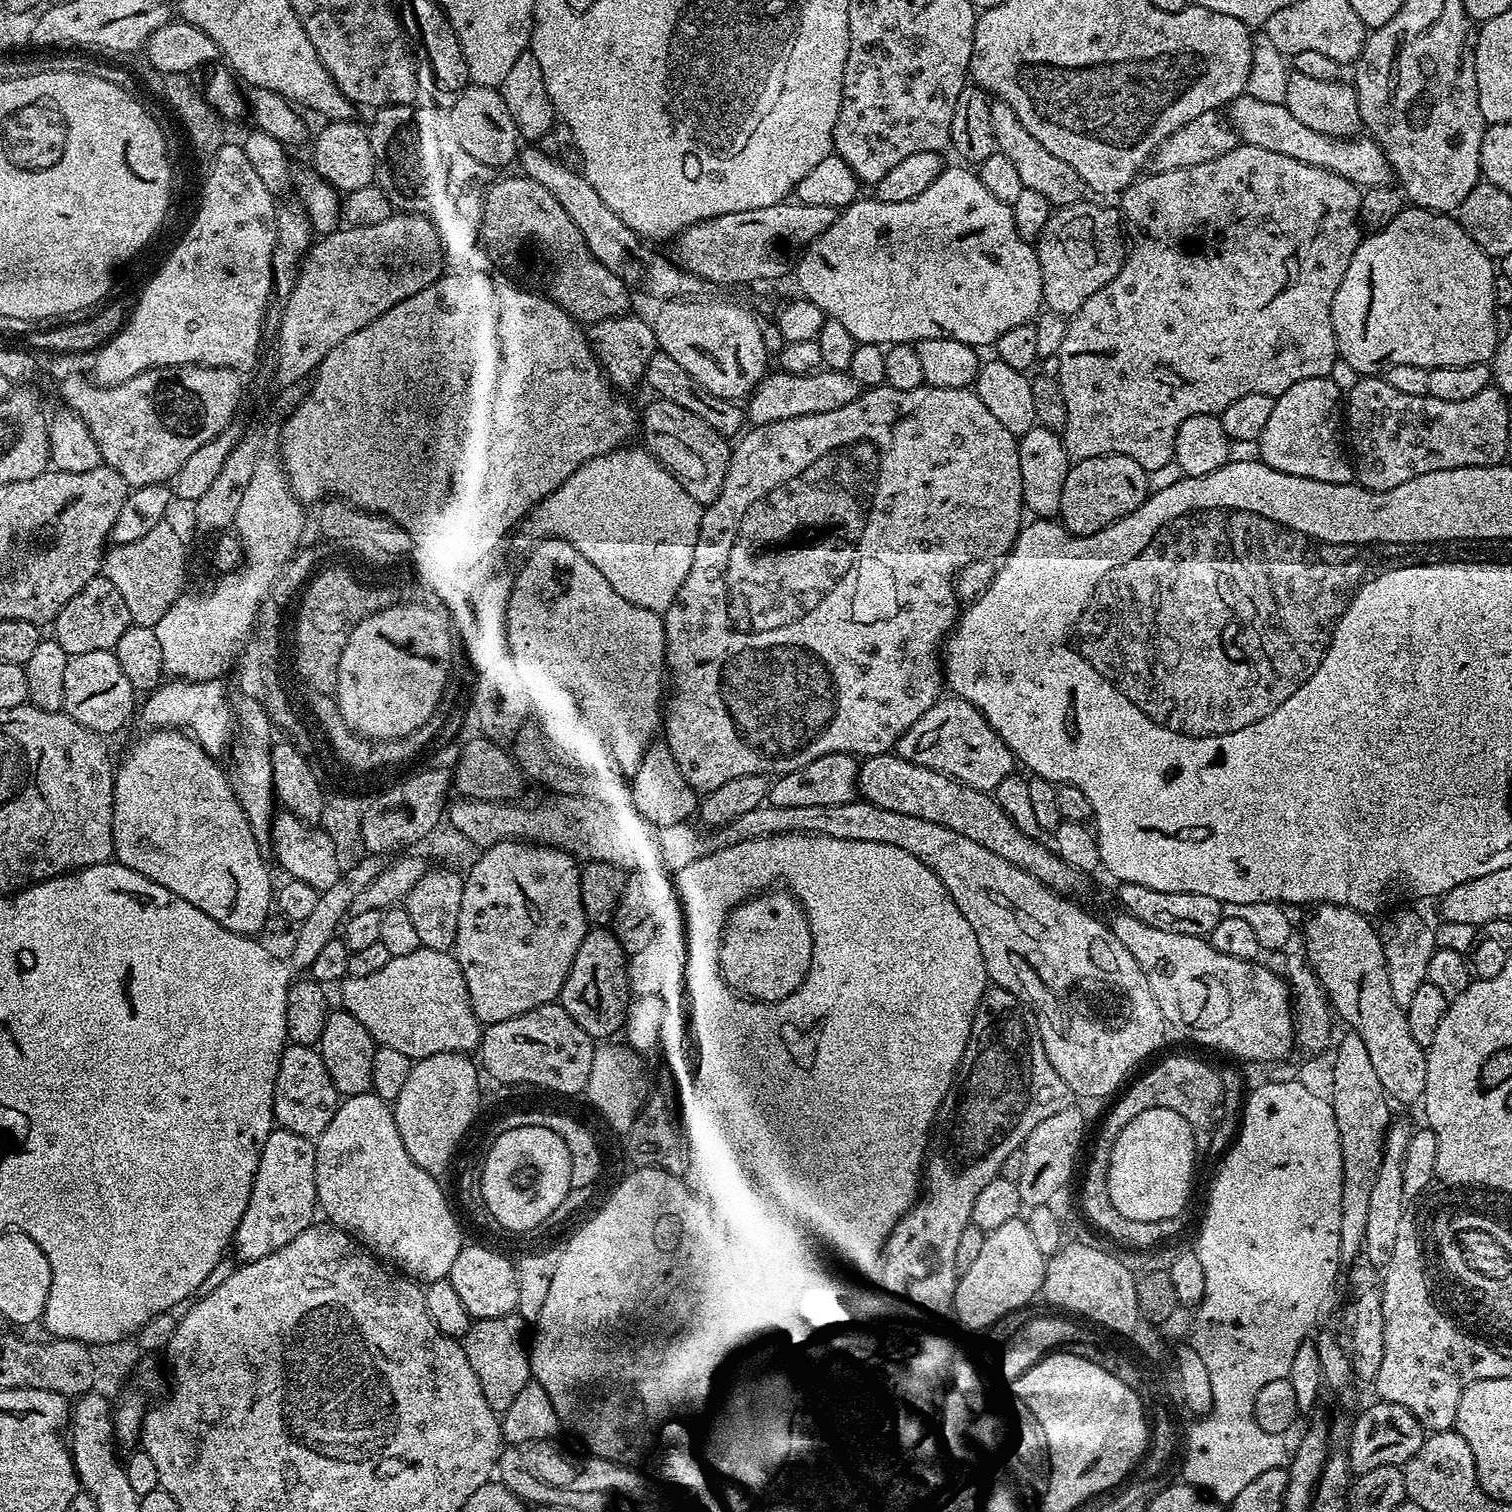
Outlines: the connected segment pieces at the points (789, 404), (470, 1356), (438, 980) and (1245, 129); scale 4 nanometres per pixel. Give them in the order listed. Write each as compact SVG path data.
M772 370L763 376L758 386L746 400L746 416L753 425L769 424L786 418L806 414L826 414L826 410L839 410L854 402L862 391L862 385L847 372L821 370L810 374L788 374Z
M515 1314L472 1320L468 1326L468 1333L462 1338L462 1343L466 1358L470 1362L470 1370L474 1370L474 1378L478 1378L478 1386L486 1402L492 1407L493 1412L502 1414L506 1406L510 1406L518 1390L522 1390L522 1386L530 1383L526 1321Z
M417 948L410 954L389 958L386 966L365 977L348 976L339 985L343 1011L349 1012L372 1035L377 1045L398 1050L413 1062L430 1058L439 1052L463 1052L472 1054L480 1047L482 1025L468 1004L468 992L455 955L451 951L439 952L429 948Z
M1247 94L1240 96L1227 105L1226 115L1229 124L1243 143L1250 146L1262 146L1262 150L1274 150L1274 154L1287 154L1290 158L1298 158L1298 162L1306 162L1310 166L1318 166L1346 178L1357 188L1377 188L1380 184L1388 184L1393 179L1392 167L1388 164L1386 154L1379 144L1371 138L1349 138L1335 140L1324 134L1310 130L1283 104L1260 102Z

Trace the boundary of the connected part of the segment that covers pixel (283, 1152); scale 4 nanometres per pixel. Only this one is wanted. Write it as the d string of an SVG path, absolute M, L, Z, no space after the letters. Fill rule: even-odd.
M279 1126L273 1127L262 1146L258 1170L250 1190L250 1202L246 1202L242 1222L238 1222L236 1227L234 1252L236 1248L235 1255L241 1261L266 1258L266 1254L298 1238L302 1230L313 1227L317 1219L315 1216L318 1216L315 1165L316 1145L309 1137Z

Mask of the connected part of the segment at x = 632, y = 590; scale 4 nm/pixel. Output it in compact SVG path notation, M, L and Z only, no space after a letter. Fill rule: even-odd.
M625 446L615 452L595 456L574 470L574 474L562 482L558 492L551 492L520 521L510 544L524 554L545 538L566 540L582 550L630 603L642 604L652 612L663 614L672 605L674 590L686 582L686 574L690 574L688 564L694 562L698 505L695 495L651 452L640 446L632 447Z

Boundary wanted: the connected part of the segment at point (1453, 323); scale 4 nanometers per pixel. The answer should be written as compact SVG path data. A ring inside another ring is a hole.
M1405 206L1380 232L1365 235L1356 252L1350 258L1350 266L1346 270L1346 278L1342 278L1342 286L1338 286L1338 294L1334 294L1332 303L1332 321L1334 322L1334 334L1336 335L1336 350L1341 361L1344 360L1360 372L1361 377L1374 376L1383 373L1389 364L1409 364L1410 366L1422 366L1423 368L1437 368L1438 366L1470 366L1471 364L1488 364L1493 354L1496 353L1496 341L1498 339L1498 328L1496 332L1496 299L1494 298L1494 282L1498 275L1494 267L1493 257L1477 246L1474 238L1462 230L1459 219L1443 212L1431 212L1425 208Z

